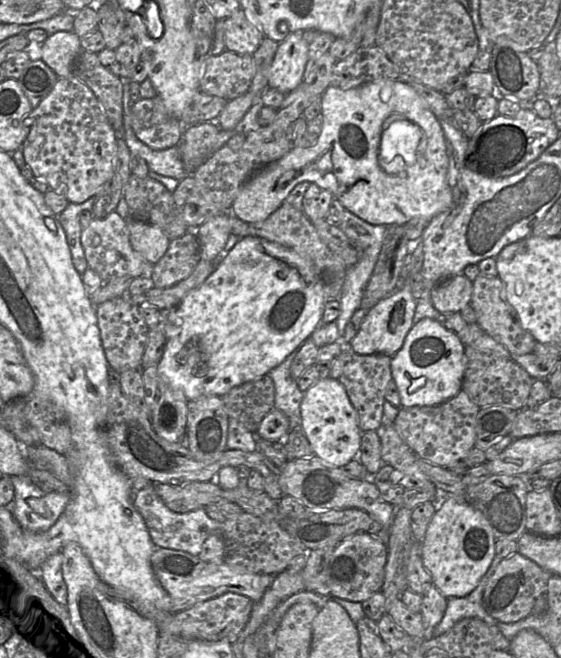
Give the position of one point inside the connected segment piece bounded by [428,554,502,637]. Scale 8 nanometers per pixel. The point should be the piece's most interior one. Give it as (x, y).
(470, 606)

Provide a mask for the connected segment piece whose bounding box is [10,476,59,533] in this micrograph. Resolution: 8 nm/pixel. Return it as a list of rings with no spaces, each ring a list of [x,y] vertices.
[[[27,476],[10,478],[15,491],[12,513],[24,532],[40,533],[49,530],[59,517],[53,519],[53,516],[41,516],[49,513],[41,500],[45,492]]]

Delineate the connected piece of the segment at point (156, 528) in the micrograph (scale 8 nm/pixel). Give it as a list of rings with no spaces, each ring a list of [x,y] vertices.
[[[154,483],[136,492],[134,506],[142,516],[155,548],[180,550],[197,556],[209,535],[222,532],[222,522],[208,517],[204,508],[186,513],[170,510],[156,493]]]

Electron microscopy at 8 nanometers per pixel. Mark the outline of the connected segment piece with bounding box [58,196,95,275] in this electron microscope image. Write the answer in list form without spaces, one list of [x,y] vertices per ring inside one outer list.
[[[95,196],[80,204],[69,202],[66,209],[58,215],[59,222],[66,235],[73,265],[81,275],[88,268],[88,264],[81,244],[82,228],[80,225],[80,214],[85,210],[91,211],[94,202]]]

